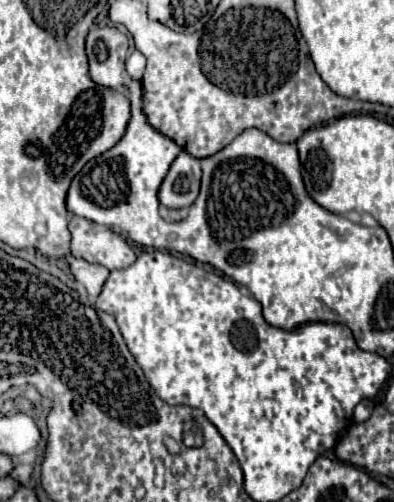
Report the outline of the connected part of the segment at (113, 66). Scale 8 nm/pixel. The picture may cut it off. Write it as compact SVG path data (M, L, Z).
M116 27L90 29L86 39L86 53L92 81L106 89L122 91L128 37L120 33Z

